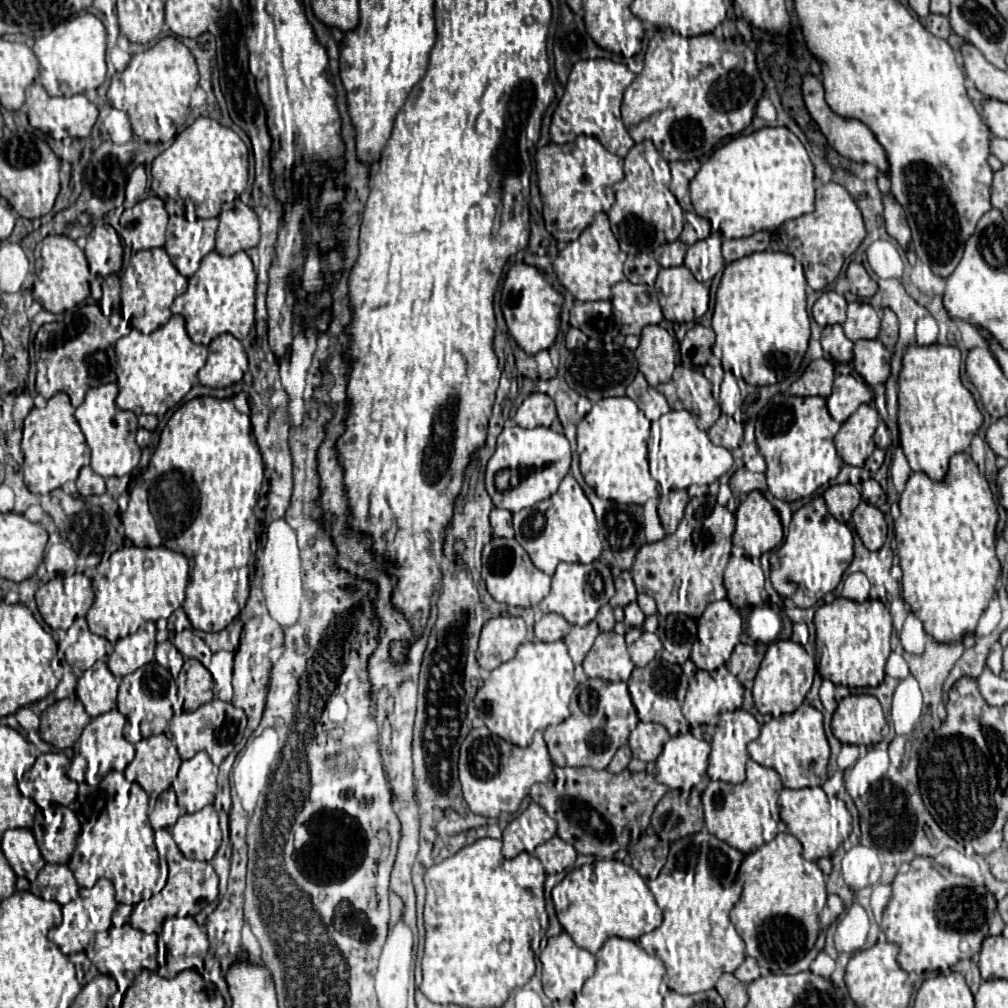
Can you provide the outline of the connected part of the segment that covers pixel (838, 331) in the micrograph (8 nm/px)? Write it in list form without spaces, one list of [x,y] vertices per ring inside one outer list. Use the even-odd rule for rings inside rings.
[[[834,324],[834,326],[826,326],[822,330],[822,348],[824,352],[834,360],[834,362],[840,362],[840,364],[848,364],[852,360],[852,348],[854,348],[854,342],[846,338],[844,330],[840,324]]]

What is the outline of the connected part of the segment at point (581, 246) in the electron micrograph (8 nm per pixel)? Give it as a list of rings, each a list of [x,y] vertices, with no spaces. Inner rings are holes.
[[[600,212],[596,216],[596,220],[580,234],[580,238],[576,242],[568,242],[566,248],[558,254],[558,258],[554,260],[554,272],[558,282],[580,302],[586,300],[610,300],[612,298],[612,286],[616,282],[626,280],[624,272],[622,272],[622,260],[620,260],[620,248],[618,248],[618,240],[614,238],[610,224],[608,224],[608,216],[604,212]]]

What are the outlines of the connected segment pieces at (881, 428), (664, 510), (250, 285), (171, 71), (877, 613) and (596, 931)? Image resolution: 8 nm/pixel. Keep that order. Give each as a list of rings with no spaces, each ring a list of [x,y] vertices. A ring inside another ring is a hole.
[[[880,422],[874,434],[874,441],[877,447],[887,449],[891,444],[889,430],[884,422]]]
[[[672,490],[668,496],[660,498],[658,514],[660,514],[660,520],[662,520],[662,526],[664,526],[666,534],[672,534],[678,528],[688,500],[690,498],[688,498],[686,490]]]
[[[210,252],[204,256],[198,272],[188,280],[188,290],[172,304],[172,314],[180,314],[186,320],[186,330],[196,344],[210,344],[220,334],[232,334],[244,340],[254,326],[254,302],[256,302],[256,270],[246,252],[234,256],[220,256]]]
[[[168,36],[162,38],[150,50],[132,56],[126,70],[114,74],[108,88],[108,102],[130,116],[132,130],[142,140],[168,142],[170,138],[176,136],[176,130],[186,122],[186,96],[190,98],[196,86],[198,86],[198,68],[194,56],[178,38]],[[156,92],[160,92],[160,98],[156,96]]]
[[[836,598],[816,610],[814,624],[816,654],[820,658],[818,672],[822,678],[848,688],[866,688],[884,682],[884,666],[890,656],[892,616],[880,600],[854,602],[848,598]]]
[[[596,860],[590,866],[574,868],[554,886],[552,900],[562,928],[580,948],[592,954],[612,936],[638,940],[642,934],[652,932],[662,924],[662,910],[648,890],[646,880],[632,866],[618,860]]]

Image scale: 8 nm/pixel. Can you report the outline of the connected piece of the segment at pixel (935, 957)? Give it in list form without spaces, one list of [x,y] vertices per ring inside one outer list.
[[[918,856],[910,862],[910,870],[906,874],[898,874],[892,882],[892,898],[884,908],[880,928],[884,930],[888,942],[900,946],[898,964],[906,972],[948,972],[958,960],[972,958],[980,950],[980,942],[986,936],[1000,934],[1004,922],[996,910],[996,900],[992,894],[984,890],[984,886],[976,886],[972,880],[964,876],[954,876],[944,866],[938,866],[934,858]]]

